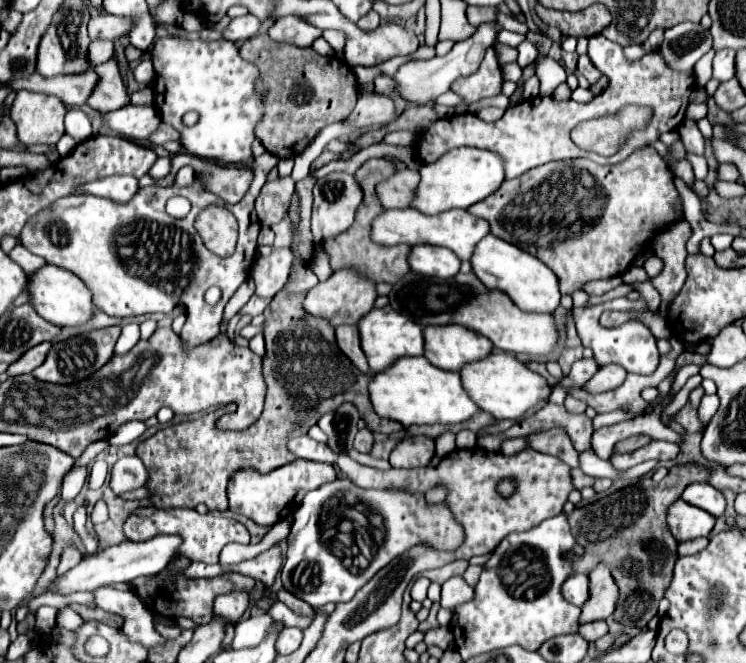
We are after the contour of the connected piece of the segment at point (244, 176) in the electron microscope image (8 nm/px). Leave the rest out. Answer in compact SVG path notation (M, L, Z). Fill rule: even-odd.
M178 153L172 157L172 173L158 181L160 187L172 183L176 171L184 165L190 165L196 171L196 175L204 179L206 189L226 203L240 201L252 183L252 171L246 165L220 165L214 161L198 159L190 153Z

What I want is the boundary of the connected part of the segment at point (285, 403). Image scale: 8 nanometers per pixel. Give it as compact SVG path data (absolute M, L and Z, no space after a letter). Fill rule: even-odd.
M280 289L264 311L266 355L262 359L262 369L268 391L264 411L252 427L244 431L218 431L214 427L220 415L235 412L237 406L230 403L200 419L168 425L150 439L138 443L136 455L144 461L148 471L146 489L150 491L152 505L196 507L198 503L206 503L210 511L226 511L226 483L236 469L254 467L260 473L268 473L292 463L292 453L286 449L288 439L306 435L322 413L336 409L336 405L344 401L352 401L360 409L362 417L370 417L370 427L386 427L392 431L404 429L398 421L376 415L368 399L372 373L362 373L348 357L344 357L342 363L332 323L324 317L310 315L302 305L304 297L306 291L288 293L286 289Z

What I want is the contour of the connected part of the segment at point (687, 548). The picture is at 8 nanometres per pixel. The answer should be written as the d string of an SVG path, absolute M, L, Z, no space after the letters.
M700 537L700 539L696 539L696 541L680 543L680 545L678 545L678 555L694 555L694 553L700 553L706 545L708 545L708 539L704 539L704 537Z

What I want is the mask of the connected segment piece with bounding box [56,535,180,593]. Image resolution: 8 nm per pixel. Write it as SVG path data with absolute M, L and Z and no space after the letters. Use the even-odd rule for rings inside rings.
M160 535L152 541L134 543L134 541L122 541L120 545L106 547L100 553L86 555L76 567L72 567L64 577L56 579L56 591L58 593L74 593L74 591L92 591L100 585L118 585L118 583L130 583L138 577L150 577L158 575L168 561L176 555L176 545L180 545L180 537L168 537Z

